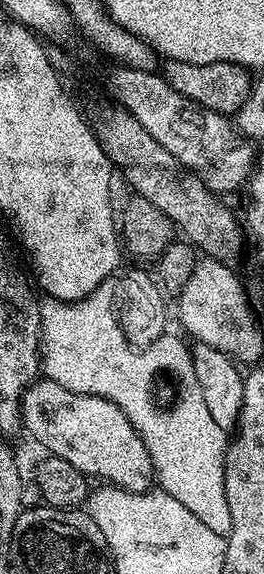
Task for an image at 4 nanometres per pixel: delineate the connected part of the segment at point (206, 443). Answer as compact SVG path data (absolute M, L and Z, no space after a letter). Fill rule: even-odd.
M110 281L101 283L96 290L89 296L85 296L79 302L57 302L54 300L47 300L40 305L39 319L41 320L41 328L43 333L41 335L41 370L50 381L61 384L61 388L65 388L69 392L77 392L78 394L88 394L89 396L97 396L109 400L113 404L117 404L117 408L121 408L121 412L125 412L125 416L133 424L133 428L141 436L141 440L145 444L145 448L151 457L151 468L154 477L161 485L162 493L173 496L173 500L177 500L180 504L185 504L185 508L189 508L189 512L193 512L193 516L197 516L197 520L201 520L201 524L205 524L208 528L213 528L213 532L221 535L228 535L231 533L231 516L229 514L229 500L225 500L225 456L227 455L227 443L229 441L228 431L222 430L220 425L212 419L212 415L208 411L205 401L202 400L201 388L198 387L197 375L193 370L193 360L191 359L190 345L182 342L177 335L171 332L164 332L155 342L149 343L143 349L133 348L124 336L119 322L116 318L116 303L113 299L116 297L116 287ZM159 370L168 370L171 374L176 374L179 377L179 403L176 404L172 410L166 410L163 406L158 406L157 403L151 399L151 389L155 386L155 377L158 376Z

